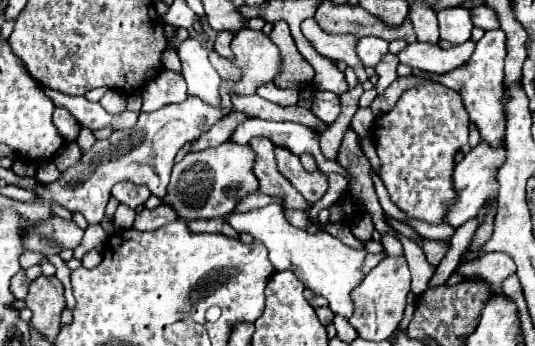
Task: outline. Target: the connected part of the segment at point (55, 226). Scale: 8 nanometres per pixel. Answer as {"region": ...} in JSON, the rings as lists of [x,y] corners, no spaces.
{"region":[[[54,216],[50,222],[38,222],[38,226],[30,226],[30,230],[26,230],[26,238],[22,238],[22,244],[30,252],[52,256],[60,254],[64,248],[76,248],[82,236],[84,230],[78,228],[72,220]]]}

